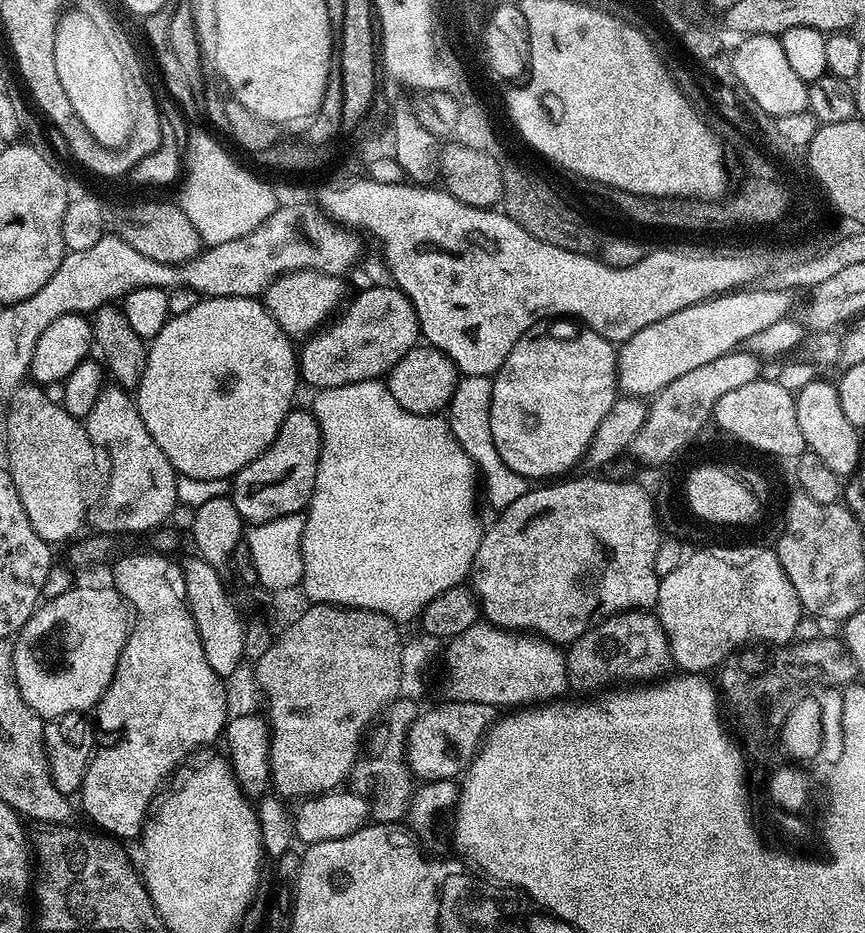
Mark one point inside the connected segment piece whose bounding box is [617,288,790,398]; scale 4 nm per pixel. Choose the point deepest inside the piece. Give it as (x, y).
(647, 362)

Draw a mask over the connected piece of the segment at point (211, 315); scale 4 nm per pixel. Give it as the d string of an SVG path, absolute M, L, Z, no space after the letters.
M250 296L201 298L198 306L186 310L186 314L171 317L168 323L162 326L160 333L152 337L148 344L146 370L134 389L134 399L138 406L138 414L142 414L142 422L146 422L146 430L150 430L150 438L158 442L162 454L166 454L166 458L181 477L188 480L228 480L235 477L236 473L242 471L250 462L254 462L254 458L258 458L272 445L282 422L294 408L292 399L296 396L296 384L298 385L298 352L295 347L292 349L292 344L293 341L278 326L278 322L274 322L263 303Z

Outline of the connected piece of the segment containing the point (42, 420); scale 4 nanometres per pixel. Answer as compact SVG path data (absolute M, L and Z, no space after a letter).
M25 382L16 389L15 392L11 393L10 399L12 400L8 404L8 417L4 420L4 432L8 435L8 461L6 461L6 467L8 472L14 478L14 490L18 490L18 498L22 498L22 506L26 510L26 518L30 518L30 526L34 526L34 530L38 530L38 534L43 538L43 540L48 541L49 545L56 546L59 540L69 541L72 537L75 537L83 524L86 524L86 512L84 516L84 492L80 489L80 476L76 473L76 467L79 464L84 464L88 459L91 458L92 452L94 453L94 445L92 439L86 434L83 423L77 417L71 416L64 409L63 403L51 400L47 396L45 389L43 387L37 386L32 382Z

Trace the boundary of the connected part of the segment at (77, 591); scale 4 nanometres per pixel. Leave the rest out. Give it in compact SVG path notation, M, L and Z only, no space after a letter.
M77 586L58 594L58 598L44 600L37 607L36 613L22 626L14 637L12 646L12 665L14 678L26 706L34 710L41 718L51 718L70 714L71 712L87 713L95 709L96 703L107 690L118 658L128 640L130 631L130 609L125 604L115 587L83 588Z

